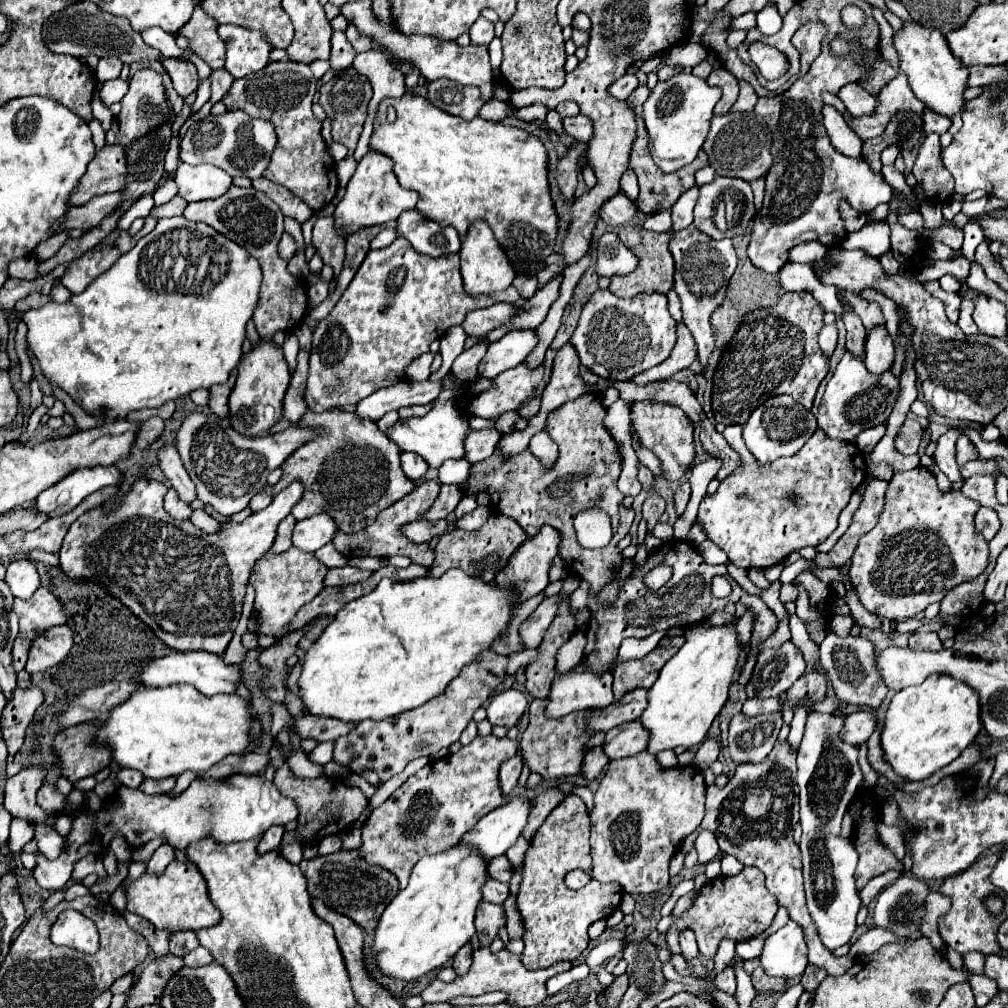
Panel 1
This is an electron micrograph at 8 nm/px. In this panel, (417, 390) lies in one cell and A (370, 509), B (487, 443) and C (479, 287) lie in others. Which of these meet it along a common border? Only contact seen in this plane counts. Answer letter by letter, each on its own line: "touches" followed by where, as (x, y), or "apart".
A: touches (364, 417)
B: apart
C: apart

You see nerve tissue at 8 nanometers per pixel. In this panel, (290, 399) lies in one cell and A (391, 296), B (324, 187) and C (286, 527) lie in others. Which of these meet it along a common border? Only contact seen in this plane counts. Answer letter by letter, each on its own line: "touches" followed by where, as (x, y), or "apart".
A: touches (305, 382)
B: apart
C: apart

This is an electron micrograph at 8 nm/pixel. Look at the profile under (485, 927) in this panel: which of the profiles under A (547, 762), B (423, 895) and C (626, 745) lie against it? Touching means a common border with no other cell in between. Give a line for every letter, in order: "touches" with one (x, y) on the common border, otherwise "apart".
A: apart
B: touches (474, 917)
C: apart

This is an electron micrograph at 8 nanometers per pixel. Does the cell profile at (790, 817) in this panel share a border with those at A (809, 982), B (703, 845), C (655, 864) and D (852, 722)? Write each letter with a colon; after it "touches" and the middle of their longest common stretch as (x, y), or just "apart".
A: touches (819, 967)
B: touches (714, 836)
C: touches (704, 810)
D: apart

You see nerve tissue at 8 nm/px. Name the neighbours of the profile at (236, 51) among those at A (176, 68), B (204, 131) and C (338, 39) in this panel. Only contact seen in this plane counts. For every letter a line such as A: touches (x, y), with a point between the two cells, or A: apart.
A: apart
B: apart
C: apart

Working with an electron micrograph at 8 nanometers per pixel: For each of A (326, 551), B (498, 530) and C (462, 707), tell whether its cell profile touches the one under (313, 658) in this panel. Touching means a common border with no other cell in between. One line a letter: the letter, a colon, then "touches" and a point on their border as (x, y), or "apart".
A: apart
B: touches (464, 572)
C: touches (428, 699)

